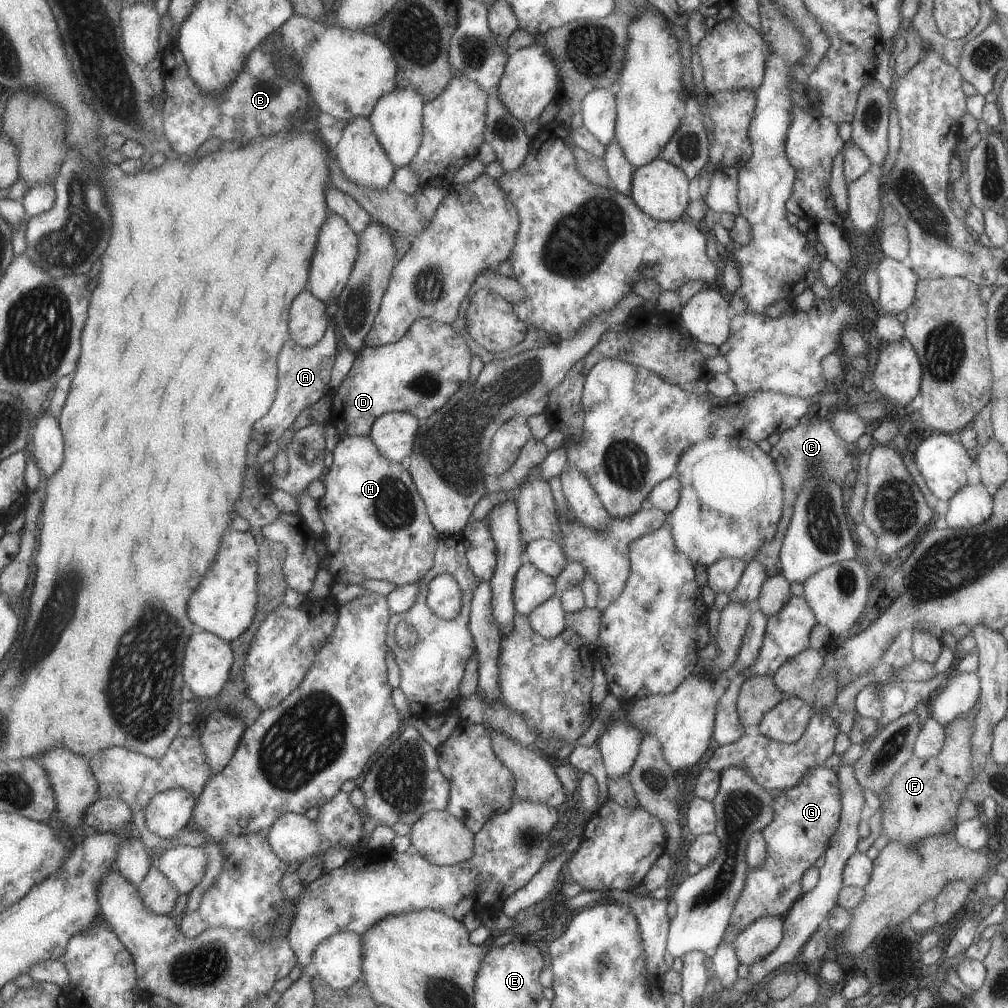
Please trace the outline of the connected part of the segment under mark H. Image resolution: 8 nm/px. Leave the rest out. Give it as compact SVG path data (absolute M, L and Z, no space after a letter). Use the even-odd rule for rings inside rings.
M367 435L345 436L330 456L326 491L320 499L320 511L326 524L323 538L332 583L363 584L367 579L387 580L396 585L418 583L435 564L438 544L443 535L431 520L414 476L404 462L393 462Z

